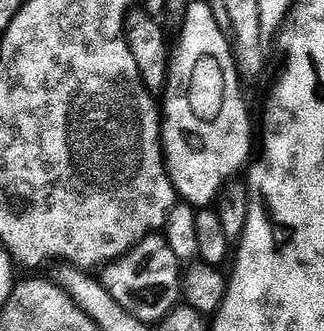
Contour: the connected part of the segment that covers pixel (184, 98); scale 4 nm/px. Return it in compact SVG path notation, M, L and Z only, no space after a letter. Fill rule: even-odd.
M209 20L209 32L203 32L203 34L189 34L189 40L187 40L187 47L185 47L185 49L183 49L182 53L184 55L186 55L184 58L186 58L185 60L185 72L187 75L187 79L185 82L185 87L183 92L181 92L181 95L179 95L176 100L171 100L168 102L167 104L167 110L165 109L165 117L164 120L162 121L162 129L161 129L161 141L162 141L162 152L165 155L165 159L166 159L166 168L168 170L168 174L169 177L171 177L172 179L172 184L176 186L176 190L178 192L178 197L184 202L187 203L190 207L202 210L202 209L210 209L214 204L213 202L216 200L217 196L220 194L221 192L221 188L224 186L225 182L227 179L233 177L235 174L239 173L247 164L252 152L253 152L253 123L254 121L252 120L251 116L239 116L239 120L241 120L241 122L239 122L239 128L237 128L237 134L235 135L224 135L224 134L218 134L218 136L214 136L215 132L213 129L218 129L220 127L220 125L222 126L223 130L231 130L231 126L229 126L229 120L227 120L227 118L225 118L225 116L221 116L220 120L216 120L215 116L213 116L213 110L223 110L223 106L221 106L221 108L219 108L219 104L223 104L223 98L225 98L225 100L227 100L227 96L223 96L223 94L225 94L225 92L223 92L223 90L221 90L221 88L223 88L223 86L219 86L219 84L221 84L221 82L219 82L219 72L225 68L227 68L227 70L223 70L223 72L227 72L227 78L229 78L229 82L231 82L231 66L236 66L236 58L232 52L232 43L231 42L223 42L223 40L221 40L221 37L223 36L219 36L219 34L217 34L219 30L215 30L215 28L213 28L213 24L211 24L211 20ZM197 54L202 54L206 57L209 58L209 60L203 60L203 62L208 62L209 61L209 68L211 68L211 64L213 64L213 61L215 61L216 63L218 63L219 67L221 67L221 70L215 70L215 74L211 74L211 70L209 70L209 80L207 80L207 78L205 78L205 96L207 96L207 98L205 98L205 102L207 102L207 104L209 104L209 110L205 110L205 114L211 114L211 116L201 116L201 114L197 114L197 112L195 112L195 106L193 106L193 82L195 82L195 70L197 70L197 66L199 66L199 57L197 57Z

